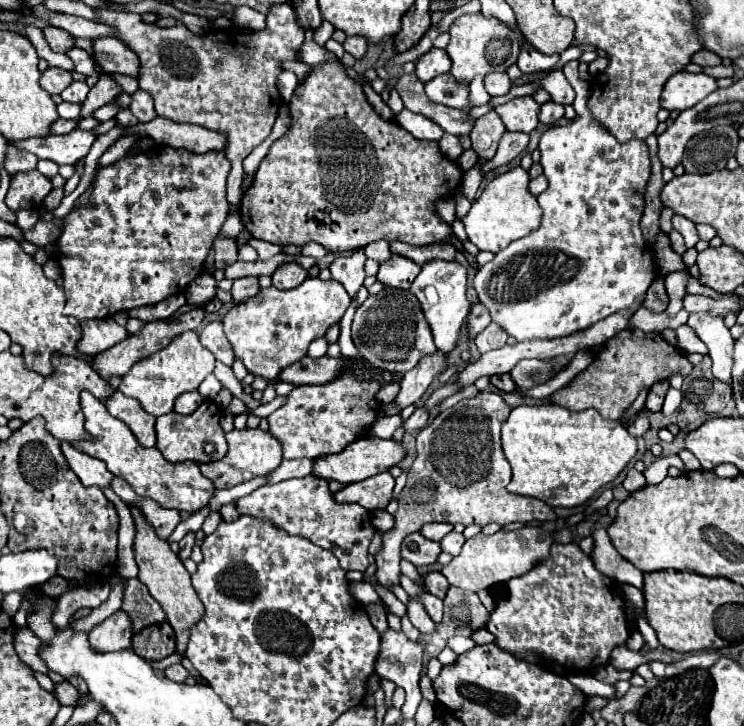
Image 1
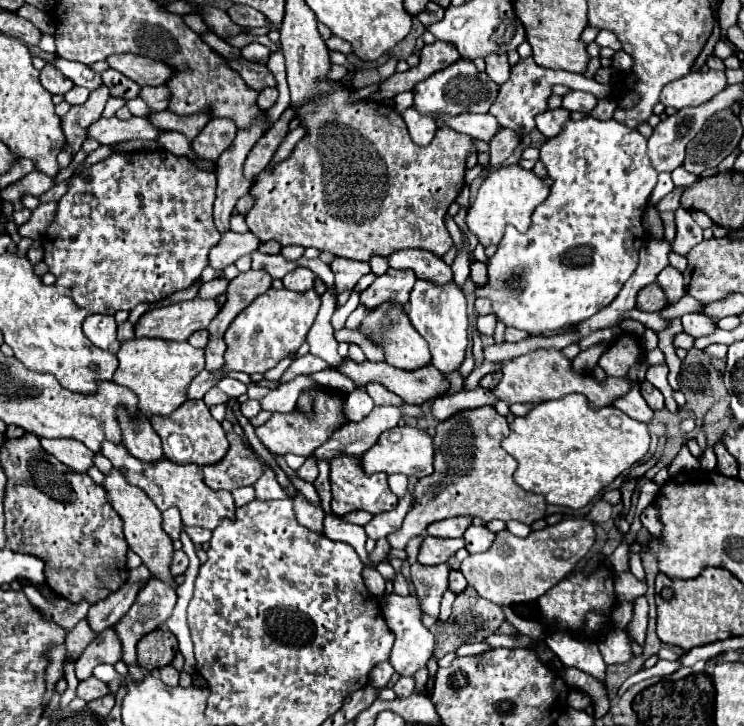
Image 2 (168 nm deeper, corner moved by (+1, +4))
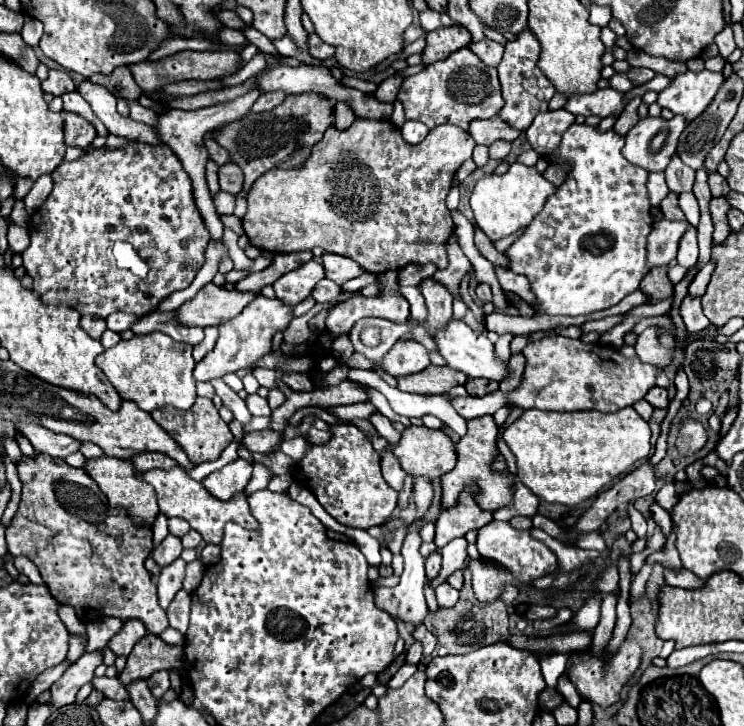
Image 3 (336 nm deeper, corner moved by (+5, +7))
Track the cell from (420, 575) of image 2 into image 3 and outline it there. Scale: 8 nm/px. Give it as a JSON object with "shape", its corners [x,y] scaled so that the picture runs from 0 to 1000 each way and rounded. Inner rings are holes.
{"shape":[[[618,738],[618,741],[610,741],[605,749],[597,752],[597,774],[594,774],[594,785],[591,785],[591,793],[586,796],[586,802],[578,802],[581,810],[586,810],[589,804],[599,802],[599,796],[613,788],[613,785],[621,785],[626,780],[626,771],[629,771],[629,763],[626,763],[626,741]]]}

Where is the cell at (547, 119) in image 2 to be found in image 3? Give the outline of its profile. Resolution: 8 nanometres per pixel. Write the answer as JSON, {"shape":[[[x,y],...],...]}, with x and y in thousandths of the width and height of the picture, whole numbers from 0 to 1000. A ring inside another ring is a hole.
{"shape":[[[737,152],[718,163],[707,179],[707,193],[726,215],[739,215],[750,207],[755,185],[772,171],[772,157],[763,152]]]}

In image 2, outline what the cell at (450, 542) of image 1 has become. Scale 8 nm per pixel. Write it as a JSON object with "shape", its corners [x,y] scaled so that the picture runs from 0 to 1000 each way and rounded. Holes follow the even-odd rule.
{"shape":[[[640,718],[637,723],[632,723],[632,729],[624,731],[621,742],[624,742],[624,753],[629,762],[648,762],[661,751],[661,740],[664,734],[656,731],[645,718]]]}

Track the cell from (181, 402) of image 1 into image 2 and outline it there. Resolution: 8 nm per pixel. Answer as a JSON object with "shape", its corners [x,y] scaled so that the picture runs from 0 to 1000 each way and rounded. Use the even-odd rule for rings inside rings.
{"shape":[[[363,395],[358,404],[344,409],[306,450],[301,459],[301,470],[306,475],[304,481],[304,500],[298,514],[266,514],[255,533],[253,533],[253,550],[272,550],[280,536],[288,533],[288,528],[298,519],[304,519],[306,511],[328,511],[333,517],[339,514],[358,514],[360,508],[371,506],[379,494],[384,494],[390,486],[401,483],[401,478],[411,470],[411,461],[417,450],[425,442],[425,434],[430,428],[433,409],[425,404],[425,398],[414,398],[409,404],[398,404],[390,398],[368,398]]]}

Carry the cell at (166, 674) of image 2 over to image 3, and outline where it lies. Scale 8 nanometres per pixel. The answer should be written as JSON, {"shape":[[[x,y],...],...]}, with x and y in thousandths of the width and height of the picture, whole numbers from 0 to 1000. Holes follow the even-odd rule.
{"shape":[[[223,923],[207,926],[196,939],[199,939],[199,948],[210,964],[215,964],[220,959],[220,953],[228,948],[228,931]]]}

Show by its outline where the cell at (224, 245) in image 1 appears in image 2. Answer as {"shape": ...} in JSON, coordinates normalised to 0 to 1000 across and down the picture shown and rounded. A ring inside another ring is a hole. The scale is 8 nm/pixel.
{"shape":[[[355,158],[341,178],[320,180],[312,200],[296,213],[290,222],[293,238],[293,263],[290,263],[290,282],[288,282],[288,307],[296,321],[309,318],[309,299],[317,285],[317,277],[333,266],[336,249],[325,241],[325,227],[331,211],[341,202],[347,189],[355,183]]]}

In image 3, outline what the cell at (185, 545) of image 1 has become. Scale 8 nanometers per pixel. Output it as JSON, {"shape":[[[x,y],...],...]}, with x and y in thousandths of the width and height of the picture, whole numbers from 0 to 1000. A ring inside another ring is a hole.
{"shape":[[[239,769],[228,780],[218,782],[218,791],[212,796],[212,832],[218,835],[218,840],[223,840],[228,835],[237,815],[245,810],[247,782],[250,782],[250,774],[245,769]]]}

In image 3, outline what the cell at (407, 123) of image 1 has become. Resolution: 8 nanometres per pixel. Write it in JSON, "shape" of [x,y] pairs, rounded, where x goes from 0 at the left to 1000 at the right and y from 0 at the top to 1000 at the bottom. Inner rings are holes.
{"shape":[[[546,168],[540,176],[540,187],[548,198],[565,198],[573,190],[575,179],[567,174],[567,168]]]}

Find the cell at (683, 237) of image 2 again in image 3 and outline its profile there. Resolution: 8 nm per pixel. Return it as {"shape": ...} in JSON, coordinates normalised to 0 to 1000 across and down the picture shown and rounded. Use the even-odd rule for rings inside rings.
{"shape":[[[927,314],[922,320],[922,328],[917,328],[917,339],[911,344],[911,364],[917,369],[930,369],[938,358],[938,331],[935,331],[935,314]]]}

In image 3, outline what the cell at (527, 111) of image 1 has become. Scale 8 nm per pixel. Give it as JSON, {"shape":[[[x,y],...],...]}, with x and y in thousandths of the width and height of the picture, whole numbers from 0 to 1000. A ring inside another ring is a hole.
{"shape":[[[712,39],[702,41],[694,50],[694,55],[680,58],[677,66],[680,66],[677,77],[669,88],[669,105],[672,105],[675,132],[677,132],[680,143],[672,152],[672,163],[677,168],[683,168],[685,174],[691,174],[694,179],[707,179],[715,171],[720,157],[737,152],[737,140],[745,132],[745,118],[720,91],[723,77],[726,77],[726,61],[723,61],[723,52],[718,52]]]}

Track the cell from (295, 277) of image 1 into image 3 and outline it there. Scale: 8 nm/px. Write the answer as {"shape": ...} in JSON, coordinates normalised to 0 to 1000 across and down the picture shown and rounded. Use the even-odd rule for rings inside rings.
{"shape":[[[417,358],[401,372],[392,372],[390,377],[382,377],[379,383],[374,383],[366,391],[366,397],[374,413],[379,413],[384,421],[398,421],[419,405],[419,399],[433,383],[435,383],[435,366]]]}

